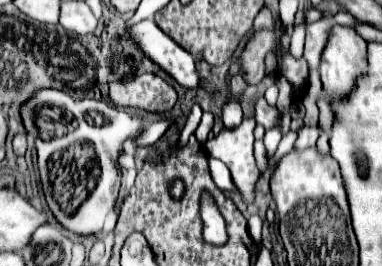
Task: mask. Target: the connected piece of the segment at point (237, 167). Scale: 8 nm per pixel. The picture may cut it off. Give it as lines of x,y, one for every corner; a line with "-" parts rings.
250,115
236,129
224,127
218,135
204,143
208,156
219,159
230,169
232,183
248,205
254,203
254,189
260,177
252,151
254,127
256,121
254,115

